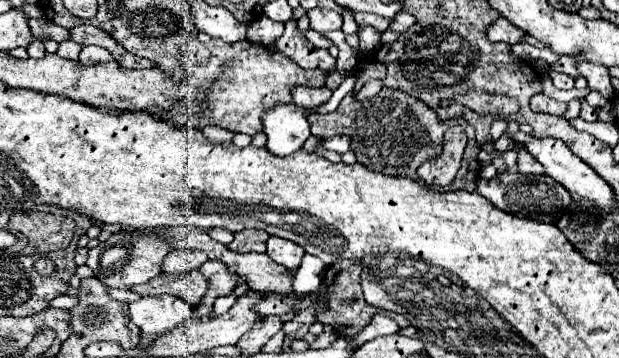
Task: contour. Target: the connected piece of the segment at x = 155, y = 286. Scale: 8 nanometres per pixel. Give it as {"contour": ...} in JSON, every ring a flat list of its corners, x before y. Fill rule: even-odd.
{"contour":[[191,270,179,276,167,276,161,272,153,280,141,284,141,286,131,286,129,290,141,294,141,296,157,296,157,294,173,294,183,298,191,308,195,308,201,300,201,296,207,290,207,280,199,270]]}

